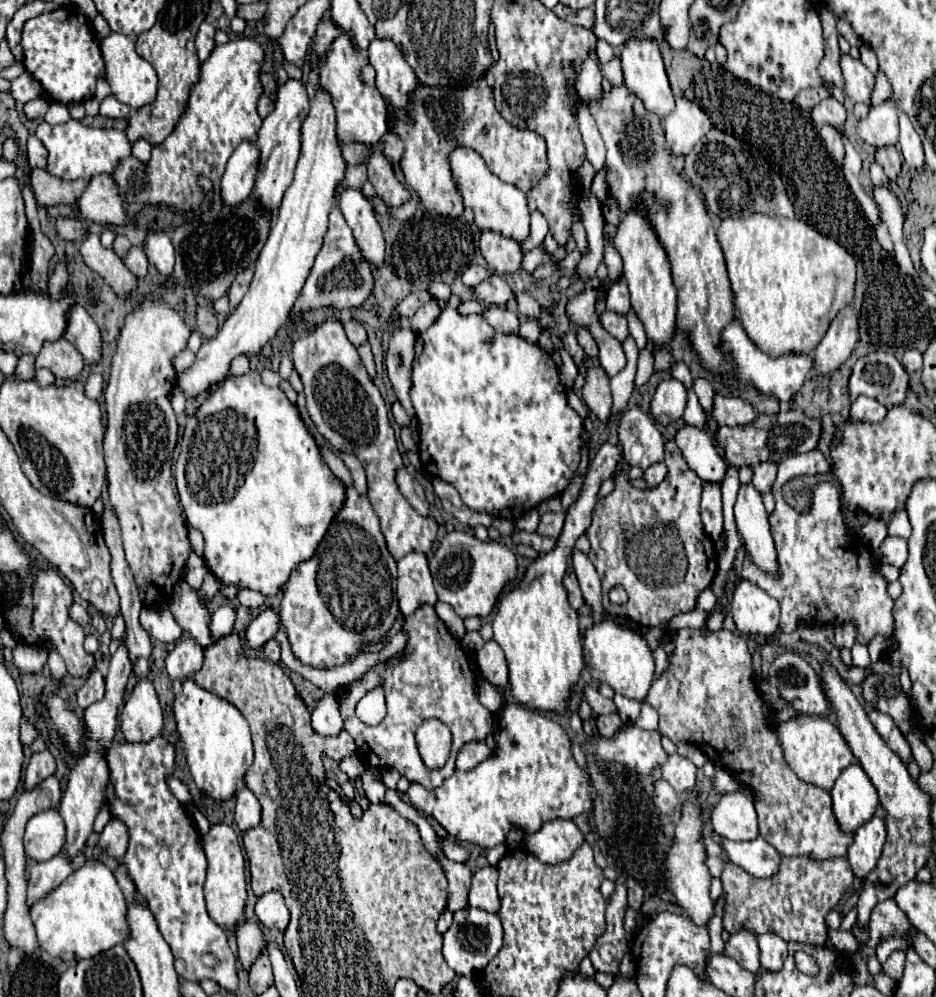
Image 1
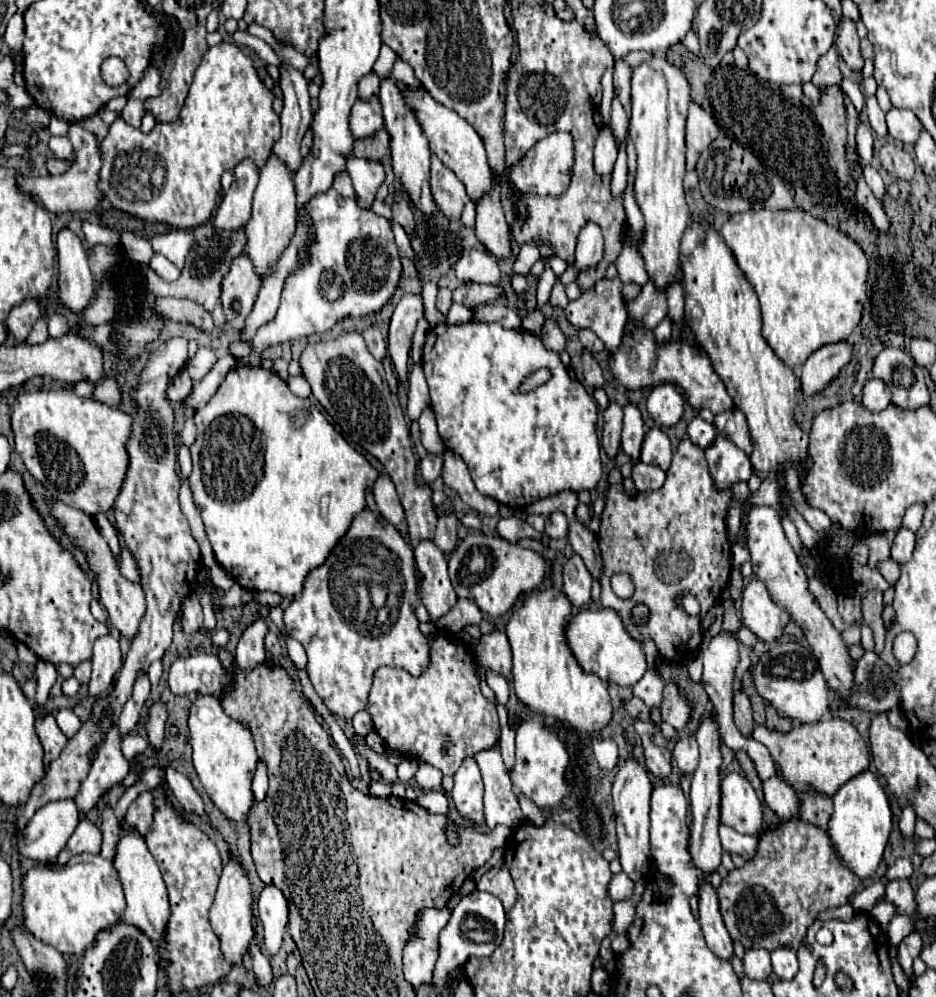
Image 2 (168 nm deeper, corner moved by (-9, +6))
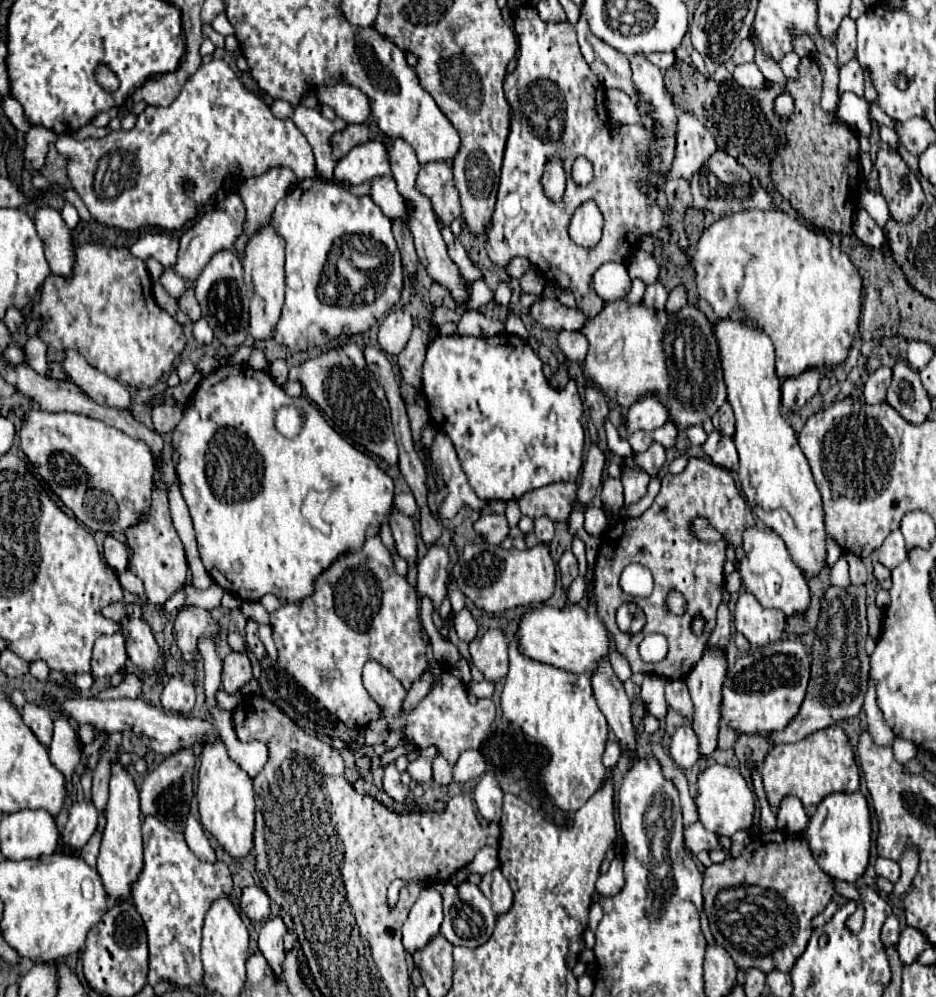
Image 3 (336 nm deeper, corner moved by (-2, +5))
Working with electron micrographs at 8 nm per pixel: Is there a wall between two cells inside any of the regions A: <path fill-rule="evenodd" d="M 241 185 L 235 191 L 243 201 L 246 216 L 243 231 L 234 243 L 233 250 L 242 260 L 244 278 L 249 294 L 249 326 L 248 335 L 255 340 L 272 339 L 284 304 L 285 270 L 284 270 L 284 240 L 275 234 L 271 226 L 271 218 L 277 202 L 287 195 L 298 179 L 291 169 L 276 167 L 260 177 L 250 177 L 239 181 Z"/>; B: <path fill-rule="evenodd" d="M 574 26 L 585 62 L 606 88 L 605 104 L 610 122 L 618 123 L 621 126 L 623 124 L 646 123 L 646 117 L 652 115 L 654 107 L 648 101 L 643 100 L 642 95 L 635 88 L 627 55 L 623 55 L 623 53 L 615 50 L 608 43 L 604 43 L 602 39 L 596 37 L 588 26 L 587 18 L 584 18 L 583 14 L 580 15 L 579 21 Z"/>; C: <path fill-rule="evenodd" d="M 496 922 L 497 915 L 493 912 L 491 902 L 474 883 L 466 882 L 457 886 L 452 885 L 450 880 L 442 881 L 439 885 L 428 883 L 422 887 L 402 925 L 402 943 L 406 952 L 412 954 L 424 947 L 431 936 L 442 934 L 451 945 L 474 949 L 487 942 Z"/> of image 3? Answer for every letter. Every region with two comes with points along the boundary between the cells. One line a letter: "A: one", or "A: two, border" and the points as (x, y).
A: two, border (269, 224), (260, 228), (249, 240), (246, 244), (242, 260)
B: two, border (606, 88), (611, 87), (622, 90), (645, 118)
C: two, border (437, 885), (436, 889), (440, 894), (443, 916), (439, 927), (440, 933)

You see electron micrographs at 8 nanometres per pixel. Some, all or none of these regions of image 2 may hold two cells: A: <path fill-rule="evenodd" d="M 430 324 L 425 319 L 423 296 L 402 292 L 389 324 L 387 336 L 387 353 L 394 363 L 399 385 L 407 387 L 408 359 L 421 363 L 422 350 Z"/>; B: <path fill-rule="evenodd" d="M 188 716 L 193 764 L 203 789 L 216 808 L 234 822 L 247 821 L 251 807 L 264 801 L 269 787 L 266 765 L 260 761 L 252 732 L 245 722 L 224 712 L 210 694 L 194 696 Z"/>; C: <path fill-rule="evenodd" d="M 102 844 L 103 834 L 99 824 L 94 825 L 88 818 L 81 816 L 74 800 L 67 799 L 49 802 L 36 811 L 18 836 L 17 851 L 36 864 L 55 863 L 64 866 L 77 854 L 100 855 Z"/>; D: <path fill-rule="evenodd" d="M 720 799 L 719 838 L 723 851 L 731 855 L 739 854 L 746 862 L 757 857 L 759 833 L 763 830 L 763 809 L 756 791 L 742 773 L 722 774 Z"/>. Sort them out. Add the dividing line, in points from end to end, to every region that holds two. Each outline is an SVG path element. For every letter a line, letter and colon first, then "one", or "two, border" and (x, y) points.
A: two, border (424, 317), (416, 323), (414, 328), (411, 338), (410, 355)
B: two, border (258, 758), (250, 782), (251, 792), (256, 803)
C: two, border (82, 816), (65, 846), (57, 854), (55, 862)
D: two, border (721, 824), (729, 825), (740, 833), (758, 835)

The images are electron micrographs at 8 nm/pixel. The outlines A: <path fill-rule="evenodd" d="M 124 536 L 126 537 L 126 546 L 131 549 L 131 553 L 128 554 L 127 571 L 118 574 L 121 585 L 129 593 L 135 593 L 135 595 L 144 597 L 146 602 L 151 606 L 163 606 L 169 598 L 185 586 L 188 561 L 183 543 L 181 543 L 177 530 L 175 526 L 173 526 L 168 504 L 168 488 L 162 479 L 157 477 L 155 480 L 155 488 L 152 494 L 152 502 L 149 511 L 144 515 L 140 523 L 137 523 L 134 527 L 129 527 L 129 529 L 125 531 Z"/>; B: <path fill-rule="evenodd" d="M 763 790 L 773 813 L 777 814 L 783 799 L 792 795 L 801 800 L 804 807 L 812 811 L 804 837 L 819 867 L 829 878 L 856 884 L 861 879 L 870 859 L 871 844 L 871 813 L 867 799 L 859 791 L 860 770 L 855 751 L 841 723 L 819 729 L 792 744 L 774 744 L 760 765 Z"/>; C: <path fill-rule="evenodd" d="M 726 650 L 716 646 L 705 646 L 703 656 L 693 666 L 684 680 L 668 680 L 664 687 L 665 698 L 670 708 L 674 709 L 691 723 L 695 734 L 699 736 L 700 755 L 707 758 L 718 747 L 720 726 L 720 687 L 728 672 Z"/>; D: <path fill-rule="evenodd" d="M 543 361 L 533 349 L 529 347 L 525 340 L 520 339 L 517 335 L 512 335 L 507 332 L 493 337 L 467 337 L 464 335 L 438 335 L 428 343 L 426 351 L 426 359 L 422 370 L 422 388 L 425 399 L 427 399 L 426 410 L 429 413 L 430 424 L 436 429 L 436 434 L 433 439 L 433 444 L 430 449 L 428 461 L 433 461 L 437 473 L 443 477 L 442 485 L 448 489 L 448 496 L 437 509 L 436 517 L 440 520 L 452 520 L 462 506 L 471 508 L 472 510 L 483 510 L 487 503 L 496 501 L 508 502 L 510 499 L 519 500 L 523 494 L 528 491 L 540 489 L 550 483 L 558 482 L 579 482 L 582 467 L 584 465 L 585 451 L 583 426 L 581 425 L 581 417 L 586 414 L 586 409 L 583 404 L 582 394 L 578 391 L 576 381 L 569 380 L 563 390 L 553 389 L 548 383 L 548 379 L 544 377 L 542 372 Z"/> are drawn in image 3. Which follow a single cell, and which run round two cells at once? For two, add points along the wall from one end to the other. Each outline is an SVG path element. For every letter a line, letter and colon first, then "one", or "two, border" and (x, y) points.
A: two, border (127, 571), (132, 572), (142, 582), (143, 596)
B: two, border (858, 791), (832, 792), (827, 794), (812, 809)
C: two, border (684, 680), (693, 704), (691, 722)
D: two, border (436, 430), (442, 430), (450, 439), (466, 479), (472, 490), (485, 504)

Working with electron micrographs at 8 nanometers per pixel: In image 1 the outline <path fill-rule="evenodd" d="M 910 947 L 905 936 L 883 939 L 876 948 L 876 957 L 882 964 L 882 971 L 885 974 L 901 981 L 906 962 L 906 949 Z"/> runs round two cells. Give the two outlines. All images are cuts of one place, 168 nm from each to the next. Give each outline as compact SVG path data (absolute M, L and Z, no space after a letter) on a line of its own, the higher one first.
M905 936L886 938L883 939L876 948L876 957L883 965L883 963L889 959L889 955L892 954L894 950L906 950L907 947L910 947L910 945Z
M894 950L893 953L889 955L889 959L883 963L882 971L891 976L891 978L894 978L894 980L901 981L905 962L906 950Z

